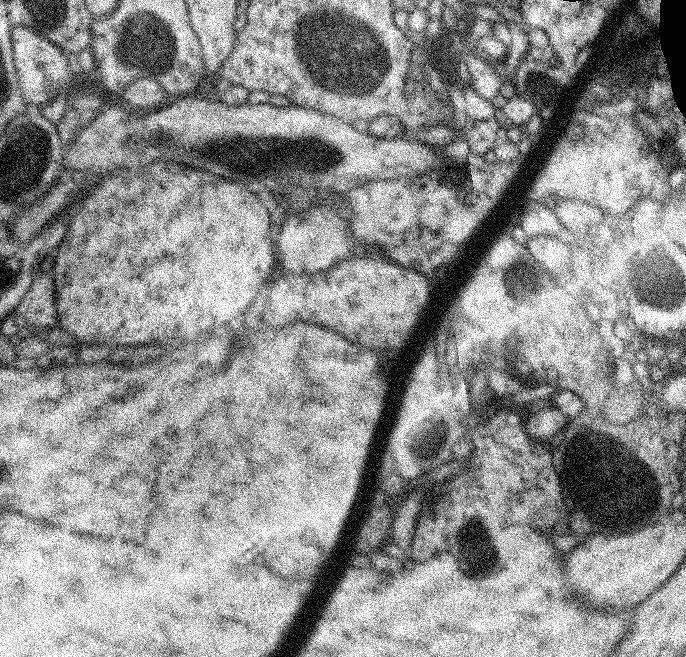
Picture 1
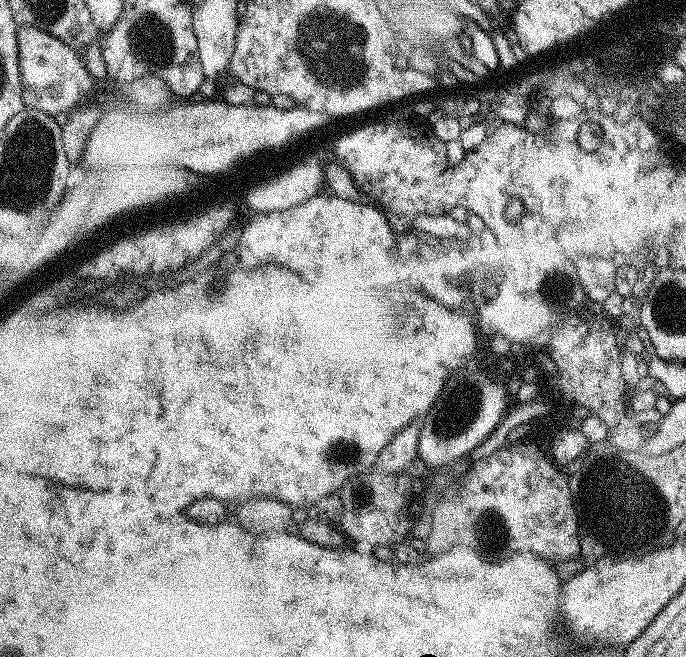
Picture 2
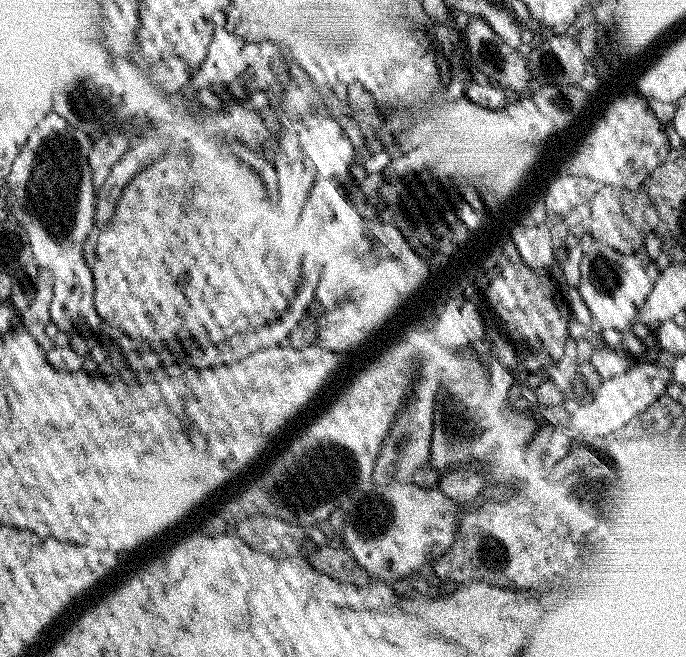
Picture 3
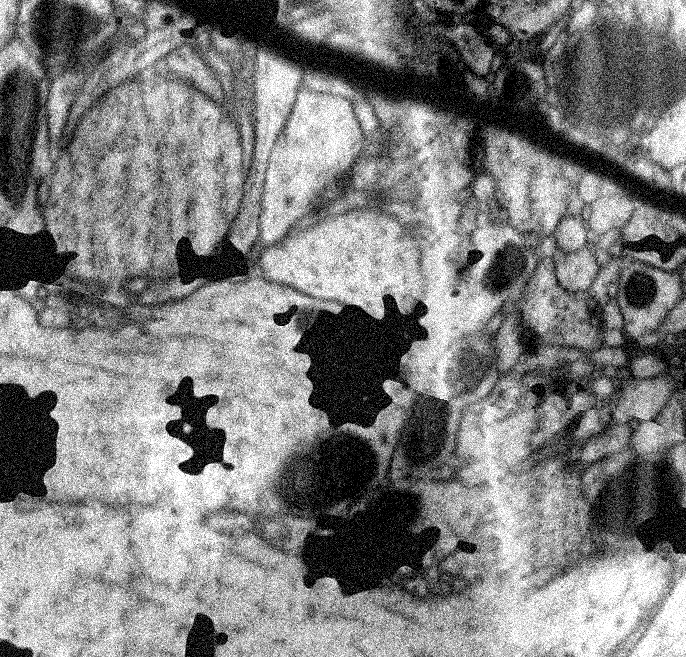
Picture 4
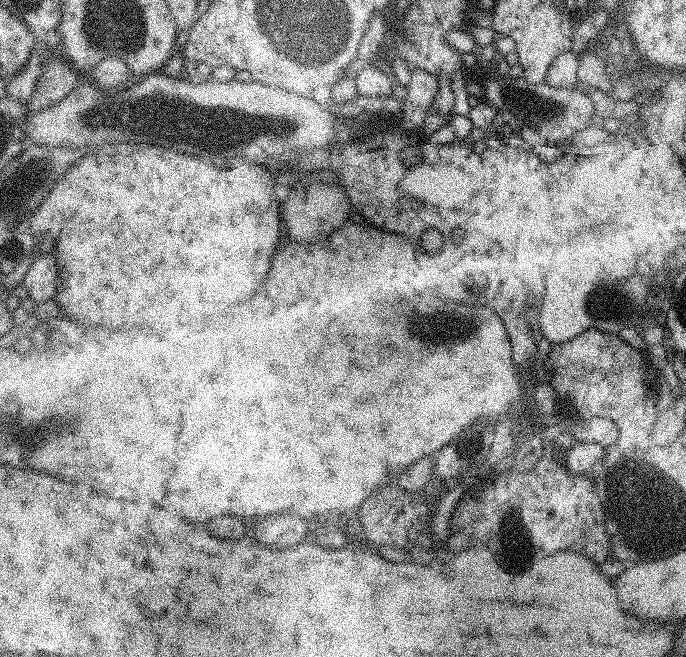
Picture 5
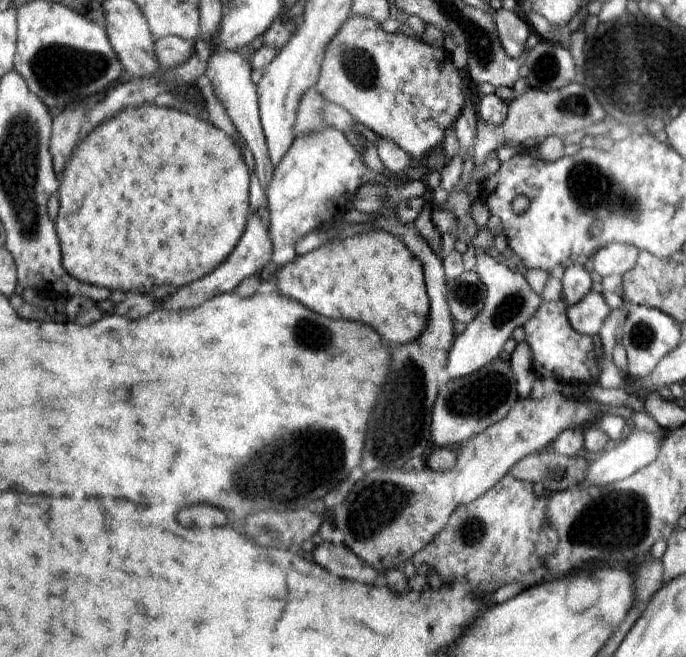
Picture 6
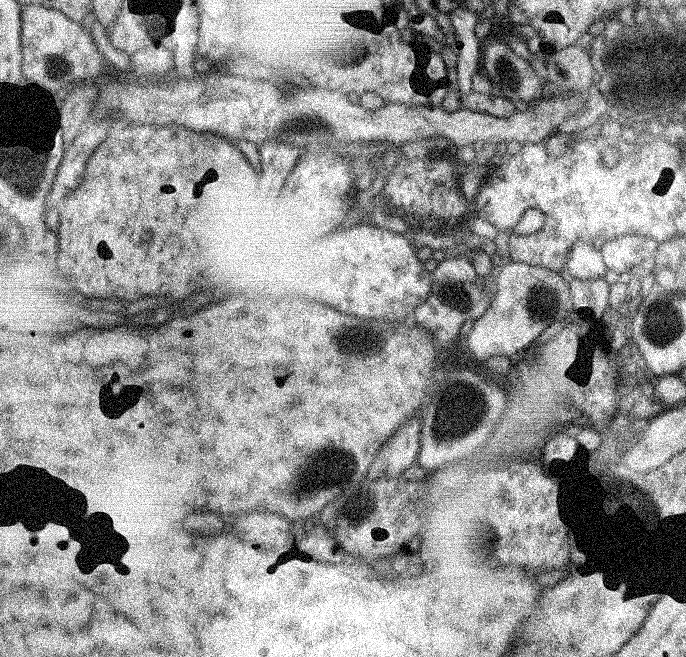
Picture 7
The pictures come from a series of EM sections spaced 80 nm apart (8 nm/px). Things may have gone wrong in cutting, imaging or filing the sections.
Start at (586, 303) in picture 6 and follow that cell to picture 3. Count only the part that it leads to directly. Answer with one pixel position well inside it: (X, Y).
(536, 247)

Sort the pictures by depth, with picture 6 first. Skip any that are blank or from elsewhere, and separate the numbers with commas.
6, 4, 3, 7, 2, 1, 5

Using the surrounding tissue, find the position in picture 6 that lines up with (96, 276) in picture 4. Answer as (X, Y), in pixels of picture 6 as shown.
(110, 286)

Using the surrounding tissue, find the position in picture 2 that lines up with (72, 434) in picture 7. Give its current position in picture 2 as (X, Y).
(75, 415)

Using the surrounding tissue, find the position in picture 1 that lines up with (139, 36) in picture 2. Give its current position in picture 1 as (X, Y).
(138, 40)

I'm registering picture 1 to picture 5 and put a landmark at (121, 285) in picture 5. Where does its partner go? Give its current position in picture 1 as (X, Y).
(117, 313)

